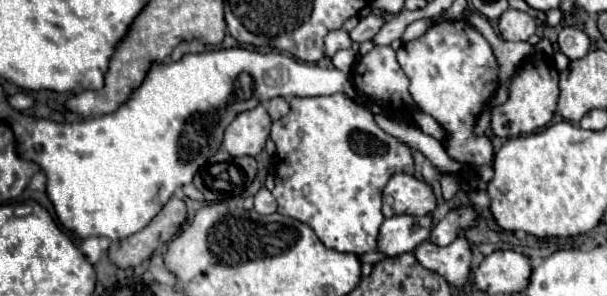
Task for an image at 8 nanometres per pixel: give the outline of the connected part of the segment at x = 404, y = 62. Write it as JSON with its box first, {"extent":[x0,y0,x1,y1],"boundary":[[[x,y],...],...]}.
{"extent":[397,19,497,164],"boundary":[[[463,19],[439,21],[419,39],[403,43],[397,61],[411,79],[409,93],[415,105],[445,127],[447,139],[443,144],[448,155],[461,163],[492,164],[491,139],[475,136],[473,131],[479,113],[497,89],[497,61],[487,39]]]}

